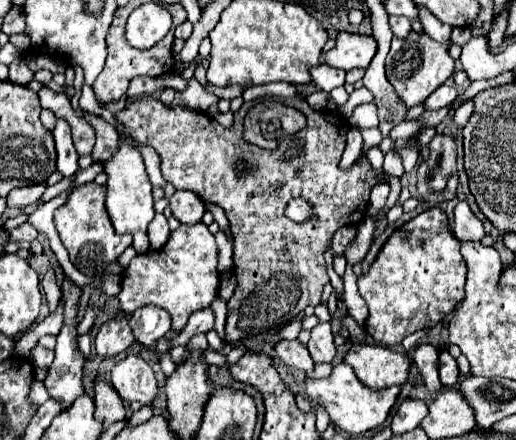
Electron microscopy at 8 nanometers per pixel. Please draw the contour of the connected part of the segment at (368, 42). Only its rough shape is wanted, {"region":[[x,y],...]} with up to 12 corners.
{"region":[[340,32],[324,62],[338,70],[366,68],[372,36]]}

